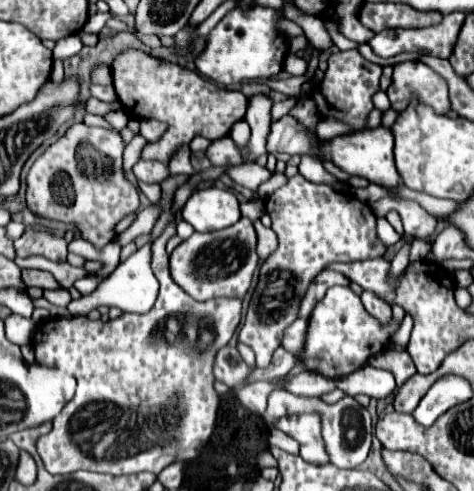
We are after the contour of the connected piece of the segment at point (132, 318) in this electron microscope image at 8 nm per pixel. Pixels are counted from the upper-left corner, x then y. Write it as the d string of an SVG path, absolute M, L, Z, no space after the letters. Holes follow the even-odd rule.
M170 223L170 225L166 227L166 231L164 231L164 233L154 241L154 245L152 245L152 271L154 271L156 279L160 281L160 295L158 295L154 307L152 307L148 313L142 313L142 315L138 315L138 313L124 313L120 319L116 319L116 321L106 321L106 323L104 323L104 321L92 321L92 319L88 319L88 317L70 317L70 319L52 317L52 319L48 321L48 325L42 323L42 325L36 329L34 341L32 341L34 353L36 353L36 361L38 361L40 365L66 369L66 371L68 371L70 375L74 375L76 381L78 381L76 395L74 395L72 401L62 409L62 413L54 419L52 431L50 431L48 435L40 437L38 443L36 443L38 453L40 453L40 457L42 457L44 467L46 467L48 473L58 475L58 473L74 473L74 471L86 469L86 471L110 473L110 475L132 475L132 473L142 473L142 471L148 471L148 473L158 475L158 473L160 473L164 467L168 467L170 463L176 463L176 461L184 461L184 463L186 463L186 461L196 459L196 457L200 455L202 447L210 441L210 437L212 437L212 433L214 433L216 411L218 411L218 401L220 401L220 397L218 397L218 393L216 393L216 389L214 389L214 381L216 381L216 379L214 379L214 373L212 373L214 357L216 357L216 353L218 353L224 345L228 345L228 341L232 339L234 329L238 327L240 317L242 317L242 301L240 301L240 299L196 301L196 299L192 299L190 295L186 295L182 289L178 289L178 285L174 285L174 281L172 281L172 277L170 277L170 273L168 273L168 253L166 253L166 249L164 249L166 241L168 241L174 233L176 233L176 223ZM168 317L186 317L184 323L188 323L188 335L182 337L182 341L166 343L166 341L160 337L160 333L162 333L164 327L166 327L166 319L168 319ZM202 325L204 325L206 329L210 329L210 325L212 325L212 339L204 339L204 353L198 351L198 339L200 339L200 337L196 335L196 331L202 331Z

